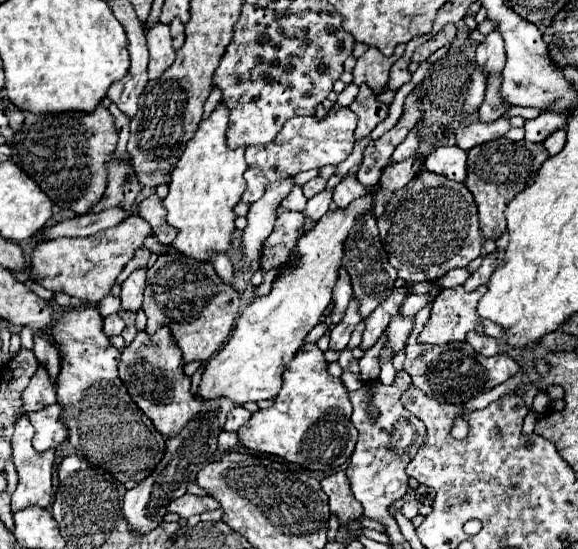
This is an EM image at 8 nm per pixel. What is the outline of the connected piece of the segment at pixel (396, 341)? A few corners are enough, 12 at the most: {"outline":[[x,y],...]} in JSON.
{"outline":[[396,314],[386,330],[384,346],[396,356],[404,350],[414,318]]}

